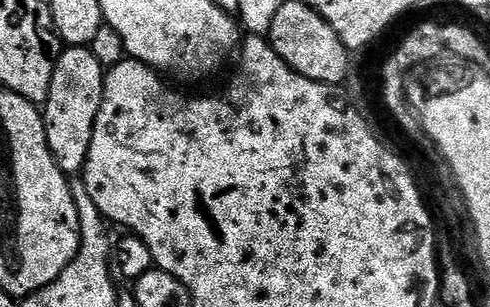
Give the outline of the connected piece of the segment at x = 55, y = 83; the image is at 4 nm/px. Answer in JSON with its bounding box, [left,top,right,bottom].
[41,46,101,173]

